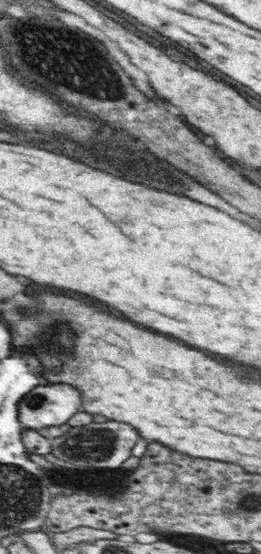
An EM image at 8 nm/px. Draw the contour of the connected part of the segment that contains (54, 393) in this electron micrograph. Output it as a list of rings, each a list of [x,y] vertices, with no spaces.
[[[38,386],[24,394],[18,402],[18,417],[23,429],[60,426],[75,416],[78,406],[82,406],[82,398],[72,386]]]

